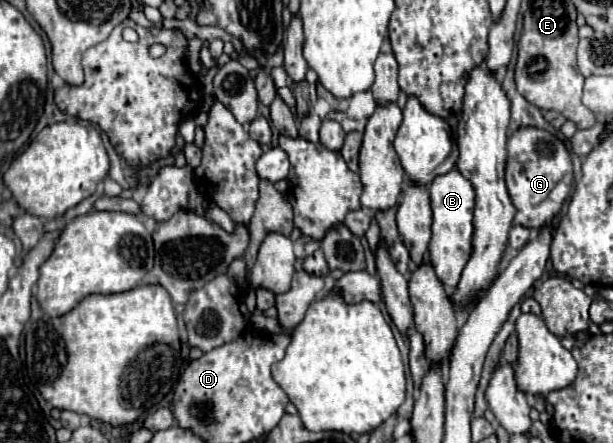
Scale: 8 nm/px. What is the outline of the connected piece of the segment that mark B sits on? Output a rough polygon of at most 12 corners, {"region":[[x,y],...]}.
{"region":[[458,170],[430,184],[430,262],[456,288],[472,256],[474,190]]}

